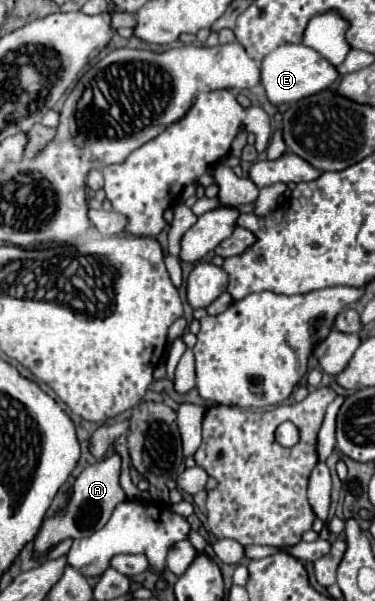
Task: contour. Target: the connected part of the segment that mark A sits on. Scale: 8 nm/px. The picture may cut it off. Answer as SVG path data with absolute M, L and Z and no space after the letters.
M113 450L101 462L87 466L75 480L69 506L63 512L59 512L53 518L47 518L43 522L43 526L35 538L35 554L39 556L39 554L47 552L51 544L59 544L65 538L85 538L85 536L93 534L95 530L101 530L107 524L107 520L111 518L111 512L115 510L115 506L125 500L125 492L119 486L119 474L121 474L121 456L117 450Z

